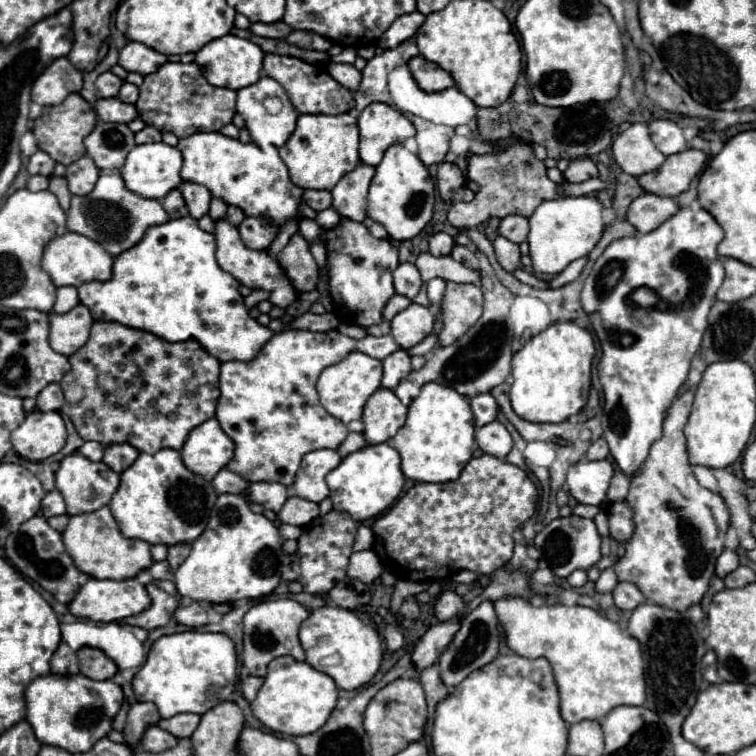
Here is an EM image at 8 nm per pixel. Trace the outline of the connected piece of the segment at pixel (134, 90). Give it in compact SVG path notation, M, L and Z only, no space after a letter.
M125 82L123 86L121 86L121 92L119 92L119 96L117 96L121 102L127 102L127 104L135 104L137 102L137 98L139 98L139 88L135 86L135 84L129 84L129 82Z

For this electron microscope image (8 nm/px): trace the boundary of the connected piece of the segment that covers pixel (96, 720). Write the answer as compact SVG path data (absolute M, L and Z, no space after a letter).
M47 674L33 680L25 690L27 722L33 726L41 744L59 746L71 754L89 752L93 744L111 732L115 714L123 704L123 690L113 680L91 680L83 674L57 676Z

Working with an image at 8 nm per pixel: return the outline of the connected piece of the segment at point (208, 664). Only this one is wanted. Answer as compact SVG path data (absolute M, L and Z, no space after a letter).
M187 630L153 642L147 662L133 678L133 690L139 702L153 702L161 718L171 718L181 712L207 712L231 696L235 682L237 650L233 640L221 633Z

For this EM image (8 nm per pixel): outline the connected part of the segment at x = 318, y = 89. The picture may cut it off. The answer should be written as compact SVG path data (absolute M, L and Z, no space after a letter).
M265 54L263 70L265 70L265 74L269 74L273 80L277 80L277 82L285 88L285 92L287 92L287 96L289 96L289 100L291 100L291 104L293 104L293 108L295 108L299 114L343 114L343 112L353 110L353 106L355 106L351 90L343 88L343 86L341 86L337 80L333 80L333 78L329 76L329 72L327 72L325 68L321 68L321 66L315 66L315 64L303 62L303 60L293 58L293 56Z

